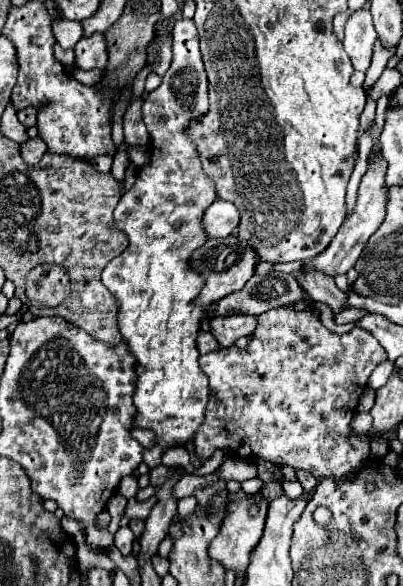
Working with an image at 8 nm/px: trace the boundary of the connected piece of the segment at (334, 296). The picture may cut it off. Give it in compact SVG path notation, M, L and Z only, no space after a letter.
M298 272L296 278L300 286L312 296L312 300L326 304L334 316L348 308L348 294L336 288L334 278L322 272Z

